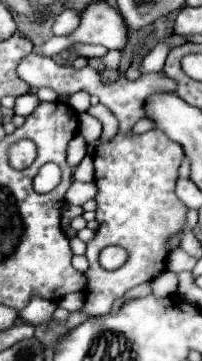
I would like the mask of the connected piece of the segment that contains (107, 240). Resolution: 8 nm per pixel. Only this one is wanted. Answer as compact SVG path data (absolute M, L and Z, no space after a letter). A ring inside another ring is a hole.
M28 54L20 66L18 76L28 82L32 88L54 88L58 96L68 95L86 90L100 98L116 118L118 132L110 140L96 146L94 152L94 182L98 188L96 194L96 220L100 224L94 240L88 244L86 258L90 268L84 272L86 276L86 300L82 306L82 314L88 318L108 314L112 304L122 298L130 288L154 280L162 270L166 270L166 248L164 242L168 236L178 234L184 228L186 208L174 194L174 186L178 180L178 168L184 160L184 150L180 144L164 136L160 130L134 134L132 126L144 118L146 102L154 94L176 92L176 80L168 78L164 72L144 74L138 80L126 80L120 76L114 84L100 84L98 74L92 68L74 70L72 66L58 66L48 56ZM106 246L122 246L128 252L128 260L118 270L102 270L98 264L98 254Z

